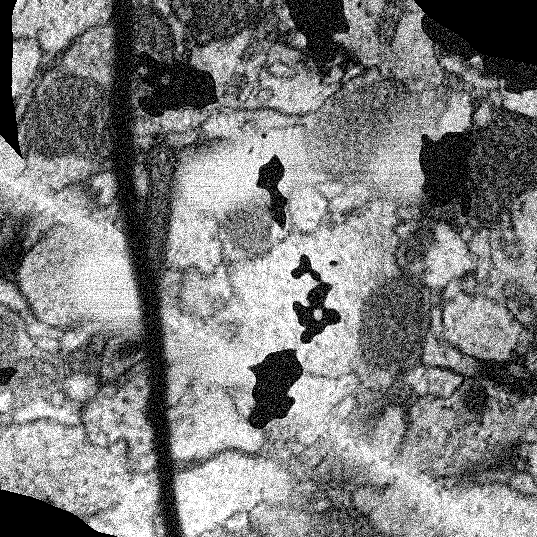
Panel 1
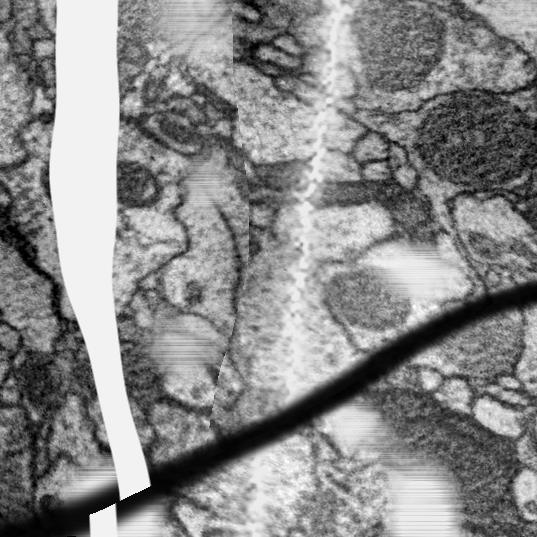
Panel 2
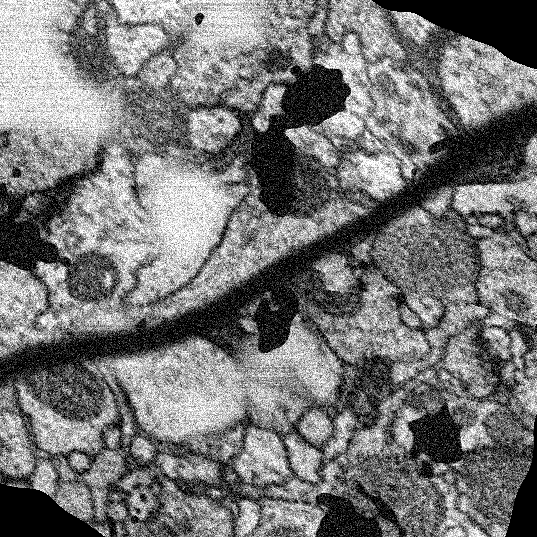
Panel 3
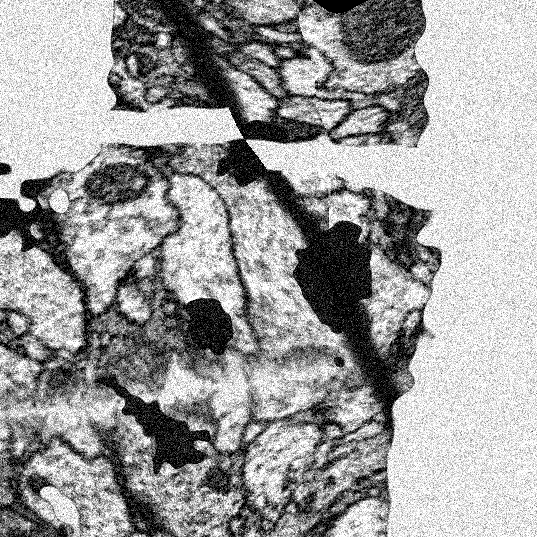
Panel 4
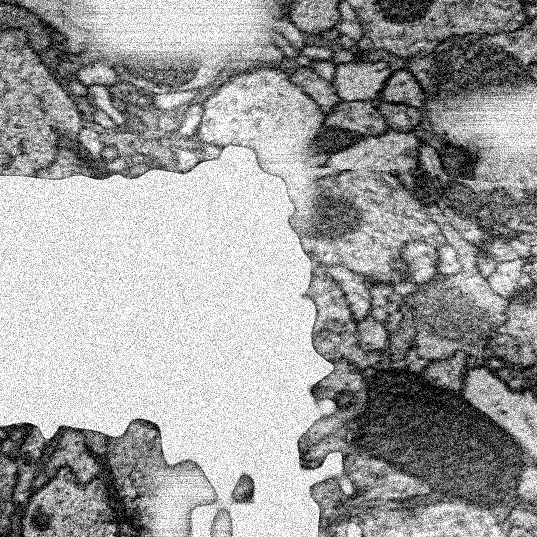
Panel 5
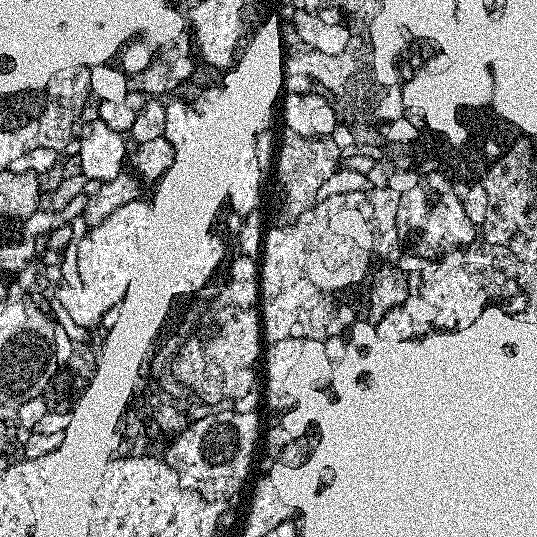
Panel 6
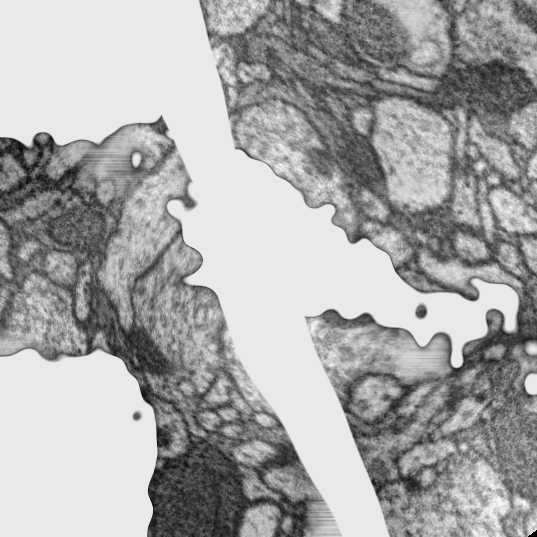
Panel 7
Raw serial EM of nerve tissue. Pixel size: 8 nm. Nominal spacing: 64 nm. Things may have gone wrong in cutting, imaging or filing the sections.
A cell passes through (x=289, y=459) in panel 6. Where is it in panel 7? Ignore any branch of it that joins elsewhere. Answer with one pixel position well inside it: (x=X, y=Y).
(x=84, y=185)

